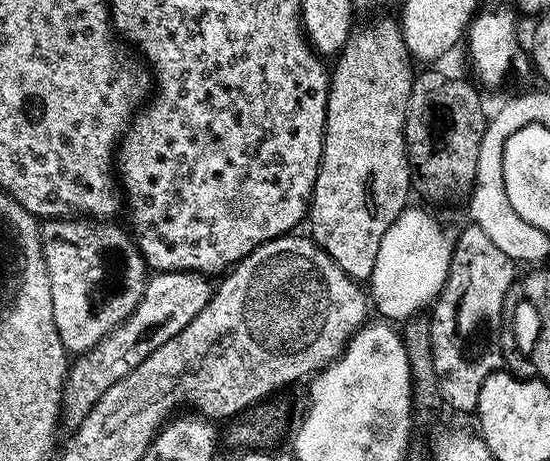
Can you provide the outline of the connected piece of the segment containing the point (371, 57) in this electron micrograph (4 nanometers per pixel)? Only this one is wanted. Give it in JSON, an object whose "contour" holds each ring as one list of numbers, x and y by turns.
{"contour":[[397,19,374,20,363,28,355,27,333,63,334,68,332,64,329,73,330,93,322,161,316,174,314,195,310,197,308,232,314,243,328,253,344,274,366,282,373,272,381,236,408,207,406,199,412,196,410,157,406,155,406,107,416,72,410,69,412,57]]}

